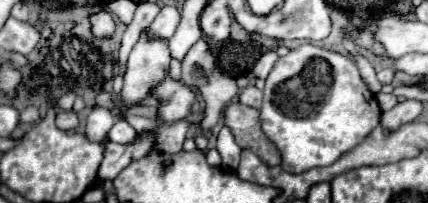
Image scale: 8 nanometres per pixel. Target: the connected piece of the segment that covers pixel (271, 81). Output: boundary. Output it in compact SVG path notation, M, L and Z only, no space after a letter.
M302 44L290 50L284 58L278 58L272 72L266 78L264 98L260 108L260 124L266 138L278 148L282 156L282 168L286 172L306 172L316 166L328 166L342 154L350 152L378 126L378 102L376 96L362 82L358 66L342 54L318 48L314 44Z

